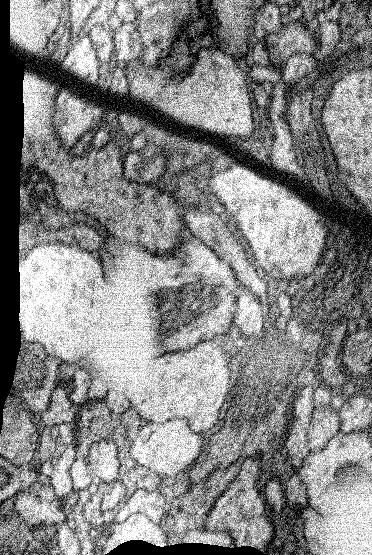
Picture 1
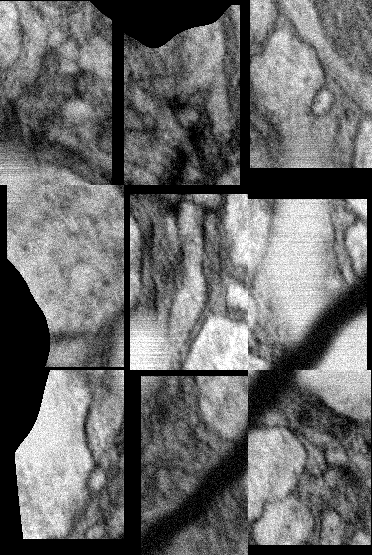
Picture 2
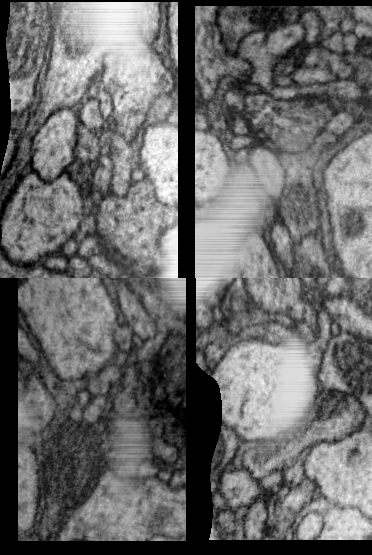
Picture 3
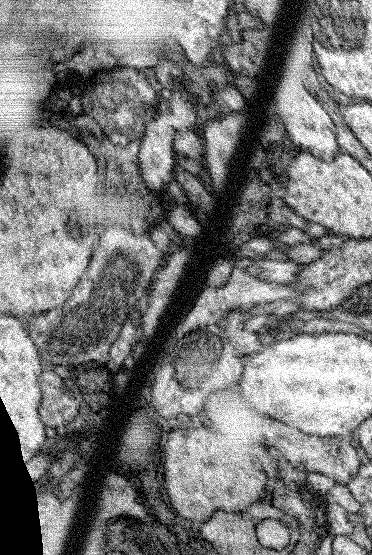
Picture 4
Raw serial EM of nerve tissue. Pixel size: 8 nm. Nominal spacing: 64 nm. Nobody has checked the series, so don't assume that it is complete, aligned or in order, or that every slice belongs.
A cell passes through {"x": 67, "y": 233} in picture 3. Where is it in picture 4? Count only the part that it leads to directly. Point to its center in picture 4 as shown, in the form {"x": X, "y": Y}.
{"x": 346, "y": 198}

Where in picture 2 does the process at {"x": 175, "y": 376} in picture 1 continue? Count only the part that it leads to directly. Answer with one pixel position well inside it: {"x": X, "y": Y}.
{"x": 254, "y": 466}

